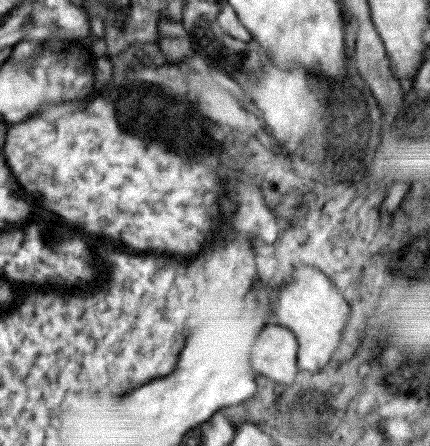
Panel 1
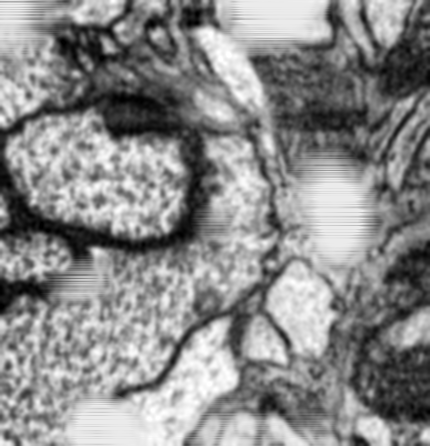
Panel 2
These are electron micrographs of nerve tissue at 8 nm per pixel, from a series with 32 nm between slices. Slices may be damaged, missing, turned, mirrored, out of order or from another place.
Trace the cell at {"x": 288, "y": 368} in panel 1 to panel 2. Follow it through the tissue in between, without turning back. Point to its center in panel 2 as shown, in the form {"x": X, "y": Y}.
{"x": 262, "y": 343}

